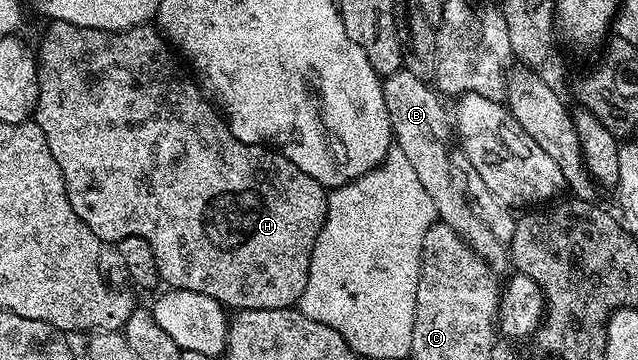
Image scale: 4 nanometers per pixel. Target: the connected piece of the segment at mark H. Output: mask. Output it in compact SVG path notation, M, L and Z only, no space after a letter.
M51 21L48 26L48 29L43 33L43 42L40 43L39 49L37 48L39 94L37 95L33 120L36 125L41 127L41 131L45 131L45 143L49 143L49 151L53 151L53 159L57 159L57 167L61 167L61 175L65 179L65 191L69 195L69 203L73 207L73 211L77 211L77 219L81 219L81 223L85 223L85 227L89 227L89 231L93 231L93 235L103 243L118 243L118 241L126 237L145 239L149 243L149 247L153 247L153 255L157 259L159 279L164 286L172 289L184 289L185 291L204 293L219 301L220 304L231 311L238 311L240 309L289 309L298 306L301 295L305 291L305 283L309 279L311 252L317 243L317 235L321 235L321 227L325 223L328 194L325 186L317 183L317 179L305 175L305 171L301 171L301 167L297 167L285 154L279 152L278 149L266 145L241 143L241 139L237 139L233 135L233 131L228 127L223 114L208 100L202 88L190 76L187 78L185 74L179 73L178 67L175 66L176 54L173 52L172 46L168 44L162 32L154 24L134 25L131 29L121 29L118 31L114 29L77 27L73 23L65 23L64 21Z

